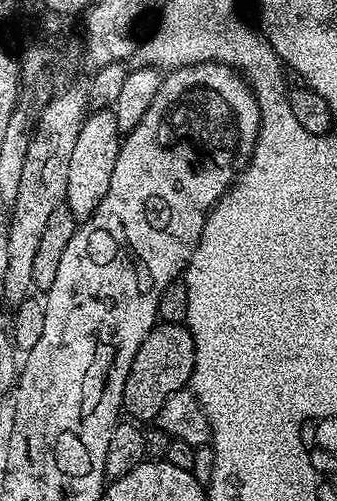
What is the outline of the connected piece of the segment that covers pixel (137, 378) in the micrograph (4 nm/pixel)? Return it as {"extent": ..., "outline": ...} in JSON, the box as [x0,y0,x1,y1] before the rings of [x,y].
{"extent":[121,322,195,421],"outline":[[[158,322],[151,333],[143,337],[143,345],[139,345],[139,353],[135,353],[131,373],[127,373],[127,385],[121,398],[124,414],[133,421],[156,420],[159,409],[163,409],[163,401],[167,401],[171,393],[184,391],[189,387],[194,369],[195,341],[189,328],[180,323]]]}

